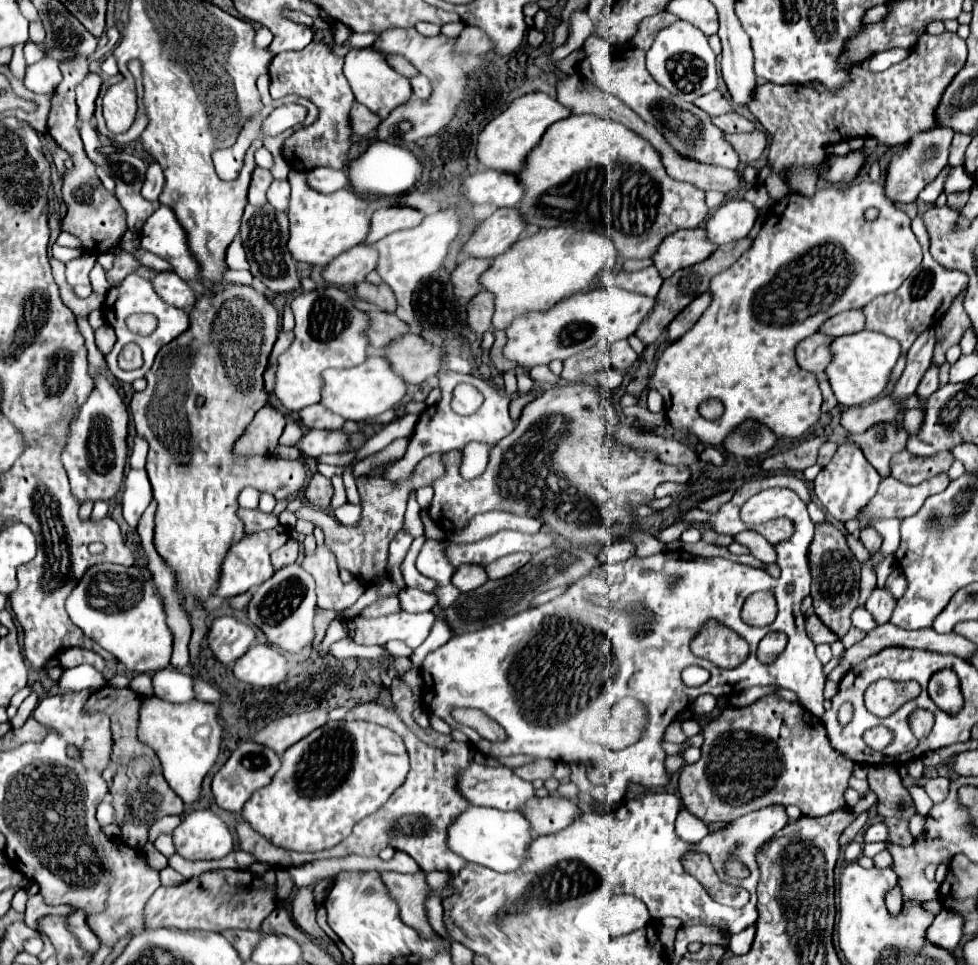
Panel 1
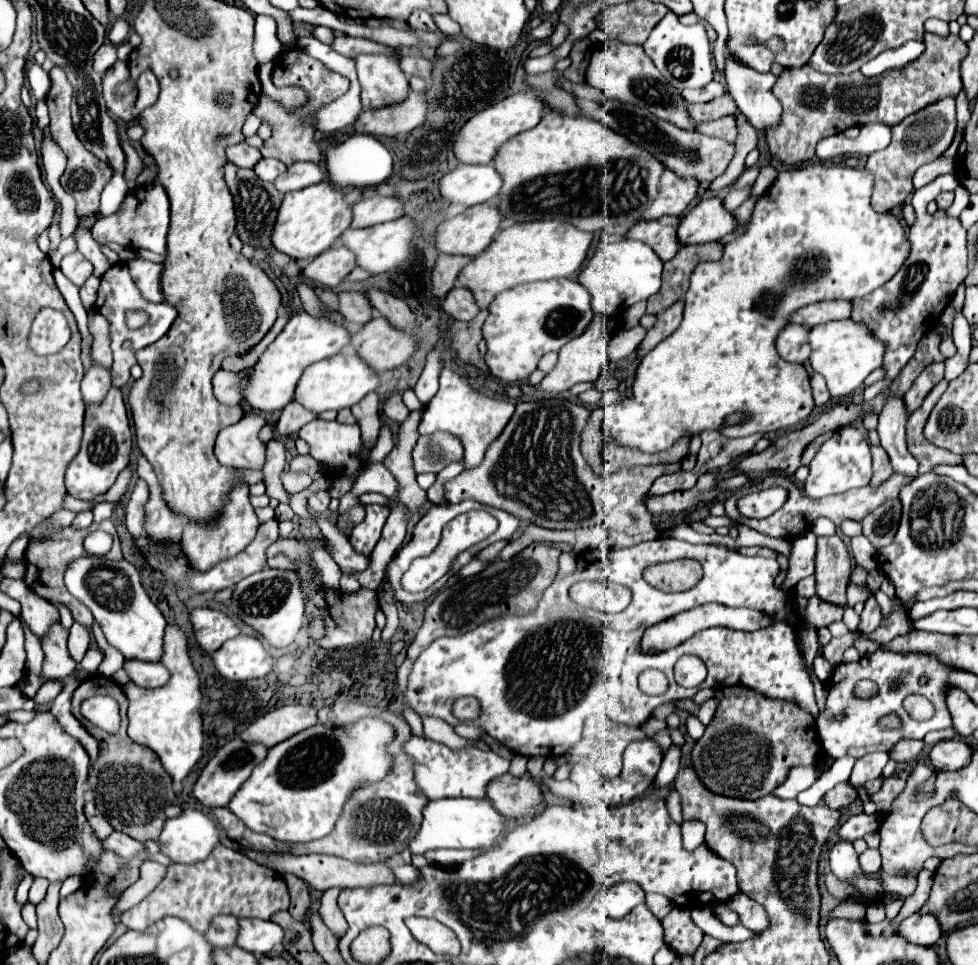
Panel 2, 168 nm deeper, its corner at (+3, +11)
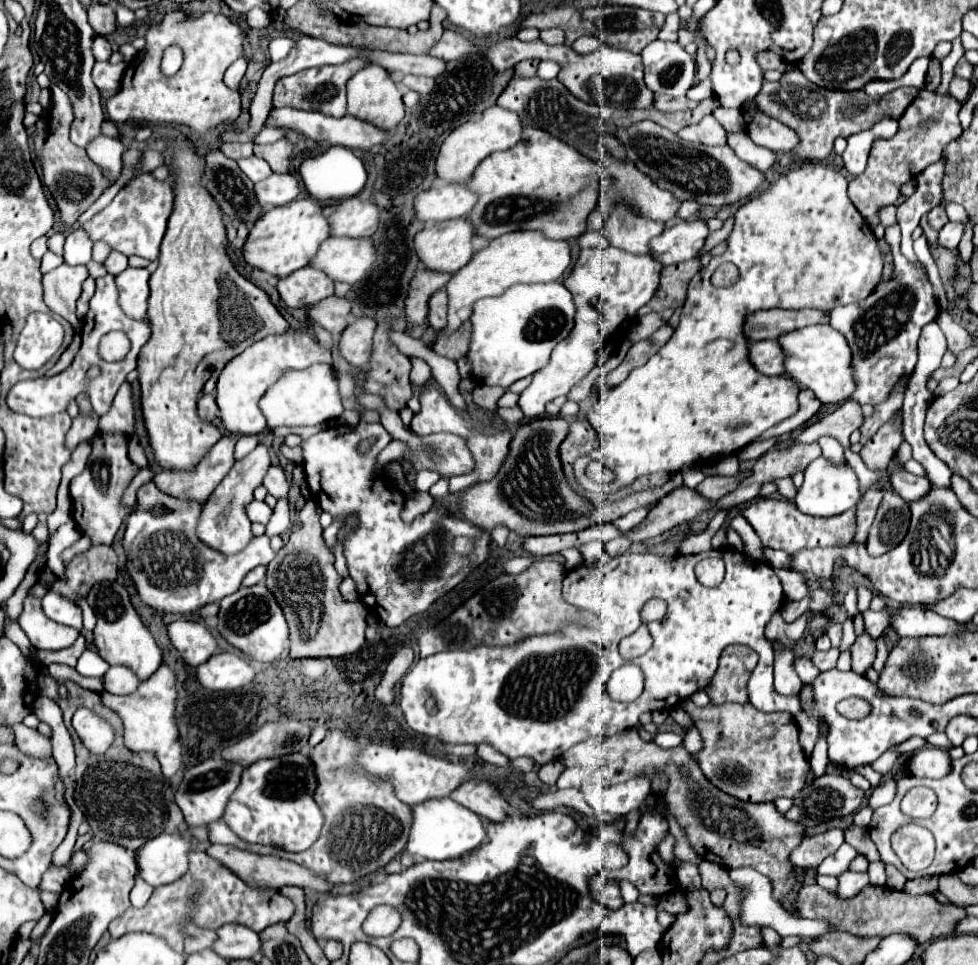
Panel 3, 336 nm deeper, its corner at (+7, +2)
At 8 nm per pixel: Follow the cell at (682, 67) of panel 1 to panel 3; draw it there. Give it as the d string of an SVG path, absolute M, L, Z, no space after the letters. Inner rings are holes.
M653 41L641 53L645 65L645 85L655 95L685 95L697 73L695 57L689 55L679 43Z

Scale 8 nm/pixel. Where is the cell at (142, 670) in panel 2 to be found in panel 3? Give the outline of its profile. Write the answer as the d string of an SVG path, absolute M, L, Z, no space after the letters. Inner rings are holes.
M109 667L103 675L103 689L113 695L133 693L139 685L139 679L127 667Z

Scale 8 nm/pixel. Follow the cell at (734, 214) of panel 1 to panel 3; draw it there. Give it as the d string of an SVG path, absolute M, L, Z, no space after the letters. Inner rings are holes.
M695 219L691 223L681 221L675 227L665 229L661 235L653 237L649 241L649 253L663 267L689 261L697 257L707 235L709 235L709 229L703 219Z

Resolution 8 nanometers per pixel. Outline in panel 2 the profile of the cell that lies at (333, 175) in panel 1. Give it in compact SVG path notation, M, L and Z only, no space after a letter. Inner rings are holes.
M299 162L299 164L291 164L287 168L287 172L283 176L279 176L279 180L275 180L275 188L279 192L291 192L291 190L299 190L299 188L307 188L311 184L319 184L323 182L325 170L321 168L321 164L315 162Z

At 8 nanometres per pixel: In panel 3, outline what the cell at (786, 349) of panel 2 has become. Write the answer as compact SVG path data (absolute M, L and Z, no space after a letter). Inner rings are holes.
M757 341L749 345L749 361L763 375L783 375L783 351L777 341Z

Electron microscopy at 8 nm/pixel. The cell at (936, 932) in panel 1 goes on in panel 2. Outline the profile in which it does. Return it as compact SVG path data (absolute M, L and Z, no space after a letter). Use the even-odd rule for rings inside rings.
M913 914L901 922L897 934L911 940L913 944L933 946L941 938L941 926L931 914Z

